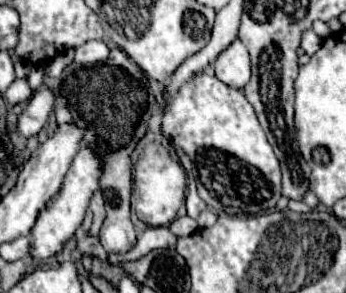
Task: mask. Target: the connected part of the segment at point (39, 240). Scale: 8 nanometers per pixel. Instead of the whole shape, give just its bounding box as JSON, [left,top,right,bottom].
[29,145,101,263]

